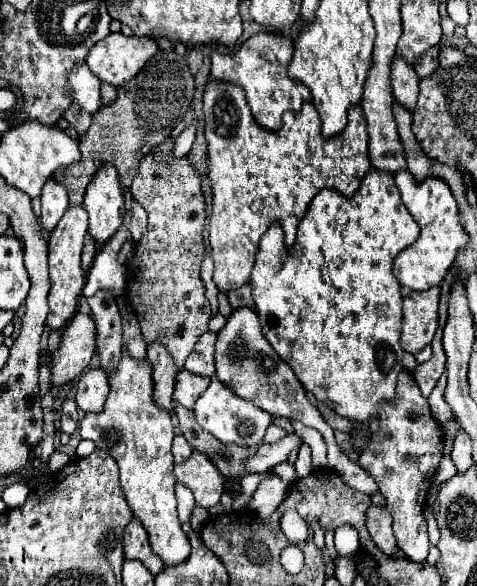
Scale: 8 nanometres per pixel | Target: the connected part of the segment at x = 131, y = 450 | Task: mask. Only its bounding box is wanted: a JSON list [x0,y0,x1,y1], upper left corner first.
[79,353,191,567]

